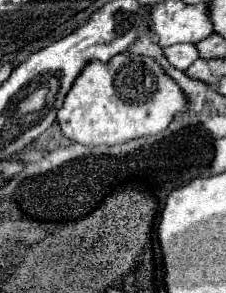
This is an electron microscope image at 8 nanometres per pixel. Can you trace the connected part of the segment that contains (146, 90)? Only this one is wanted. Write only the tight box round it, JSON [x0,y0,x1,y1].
[57,52,187,146]

